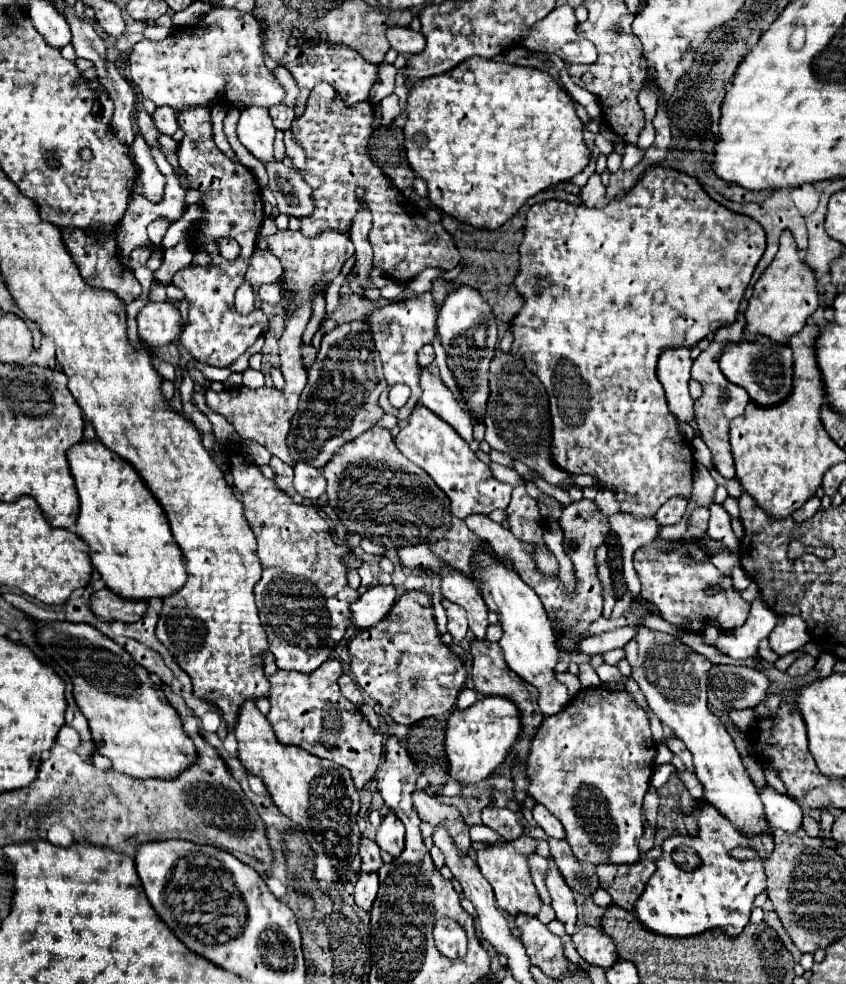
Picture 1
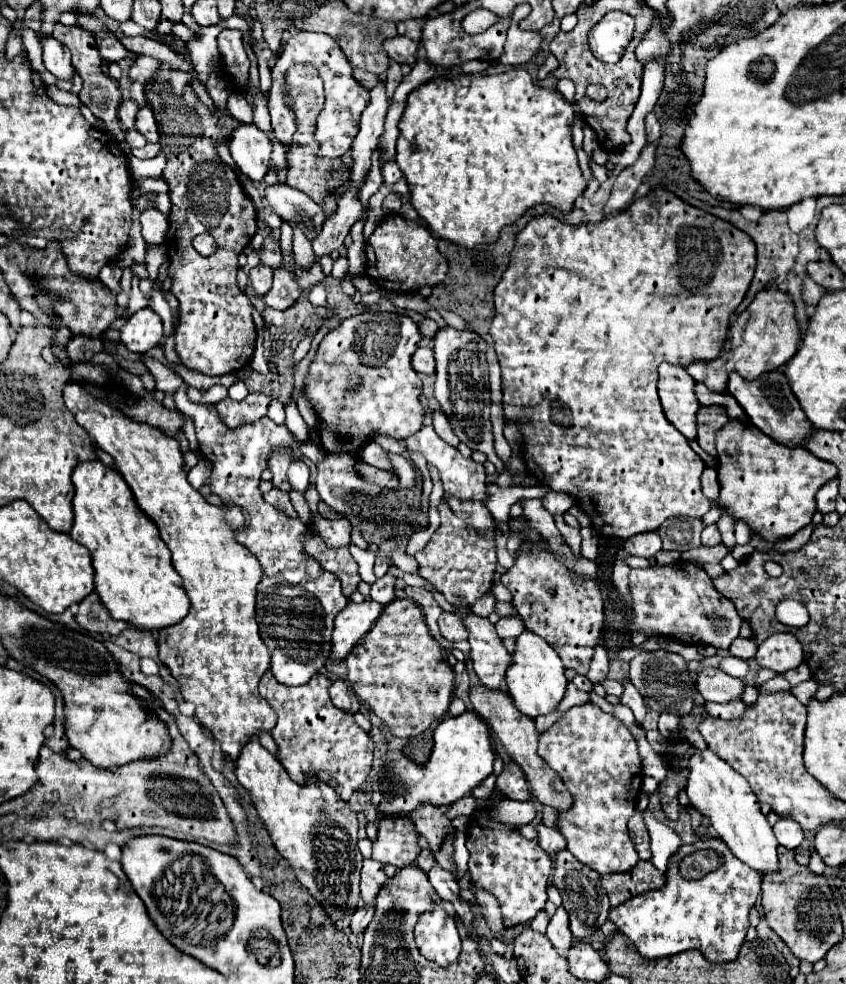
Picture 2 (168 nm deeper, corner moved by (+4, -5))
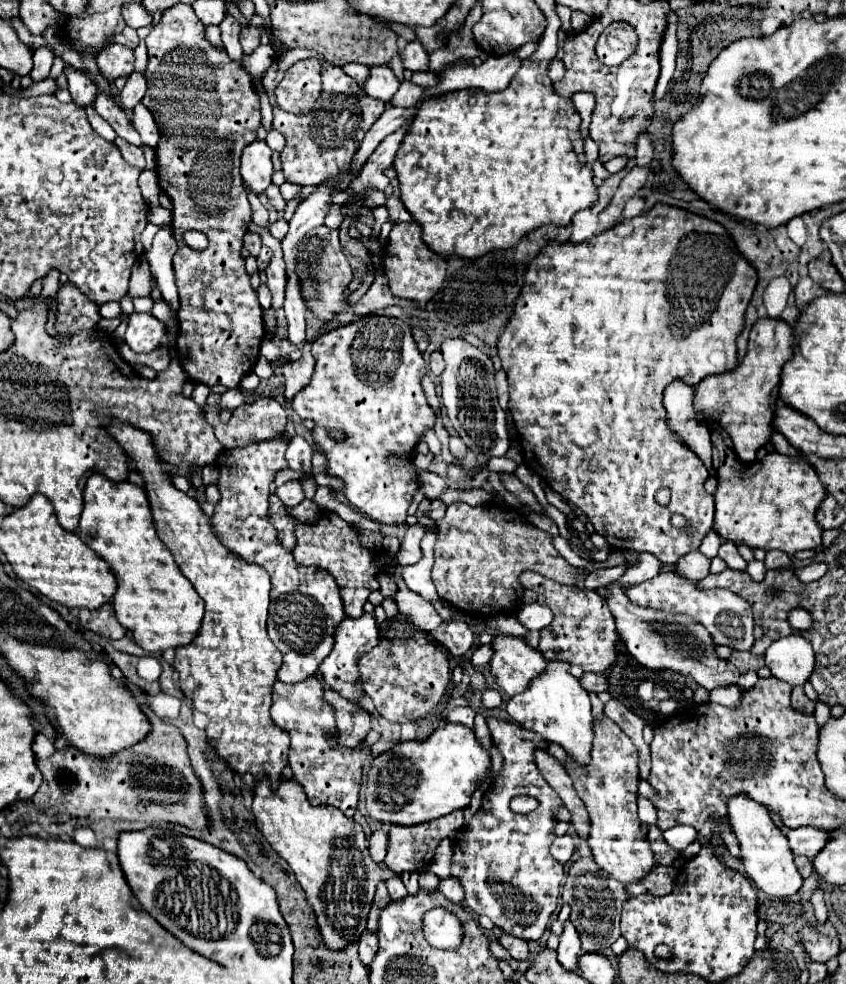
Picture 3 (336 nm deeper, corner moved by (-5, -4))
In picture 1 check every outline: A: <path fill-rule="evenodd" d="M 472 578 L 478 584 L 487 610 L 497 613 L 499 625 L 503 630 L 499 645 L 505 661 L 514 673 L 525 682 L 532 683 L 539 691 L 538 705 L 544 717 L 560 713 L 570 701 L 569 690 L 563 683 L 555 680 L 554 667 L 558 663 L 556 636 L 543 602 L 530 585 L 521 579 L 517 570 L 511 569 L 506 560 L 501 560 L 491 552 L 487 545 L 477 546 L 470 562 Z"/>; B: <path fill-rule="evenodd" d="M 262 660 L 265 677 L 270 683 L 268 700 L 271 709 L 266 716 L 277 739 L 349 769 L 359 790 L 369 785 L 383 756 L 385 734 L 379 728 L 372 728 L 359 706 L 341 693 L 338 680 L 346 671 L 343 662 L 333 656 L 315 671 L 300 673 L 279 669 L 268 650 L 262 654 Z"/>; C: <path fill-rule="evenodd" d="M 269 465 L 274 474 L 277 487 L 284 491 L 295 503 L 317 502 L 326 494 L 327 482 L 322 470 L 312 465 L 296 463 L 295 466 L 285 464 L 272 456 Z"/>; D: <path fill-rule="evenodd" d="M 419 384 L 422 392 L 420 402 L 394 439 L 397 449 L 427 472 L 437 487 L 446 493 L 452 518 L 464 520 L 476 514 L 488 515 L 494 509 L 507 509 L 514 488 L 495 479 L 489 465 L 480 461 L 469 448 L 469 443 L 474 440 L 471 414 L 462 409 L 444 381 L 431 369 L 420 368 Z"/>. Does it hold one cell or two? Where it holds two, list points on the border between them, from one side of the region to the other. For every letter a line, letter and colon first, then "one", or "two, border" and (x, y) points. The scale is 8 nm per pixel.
A: one
B: one
C: two, border (294, 466), (293, 486), (306, 499)
D: two, border (419, 403), (444, 420), (468, 443)

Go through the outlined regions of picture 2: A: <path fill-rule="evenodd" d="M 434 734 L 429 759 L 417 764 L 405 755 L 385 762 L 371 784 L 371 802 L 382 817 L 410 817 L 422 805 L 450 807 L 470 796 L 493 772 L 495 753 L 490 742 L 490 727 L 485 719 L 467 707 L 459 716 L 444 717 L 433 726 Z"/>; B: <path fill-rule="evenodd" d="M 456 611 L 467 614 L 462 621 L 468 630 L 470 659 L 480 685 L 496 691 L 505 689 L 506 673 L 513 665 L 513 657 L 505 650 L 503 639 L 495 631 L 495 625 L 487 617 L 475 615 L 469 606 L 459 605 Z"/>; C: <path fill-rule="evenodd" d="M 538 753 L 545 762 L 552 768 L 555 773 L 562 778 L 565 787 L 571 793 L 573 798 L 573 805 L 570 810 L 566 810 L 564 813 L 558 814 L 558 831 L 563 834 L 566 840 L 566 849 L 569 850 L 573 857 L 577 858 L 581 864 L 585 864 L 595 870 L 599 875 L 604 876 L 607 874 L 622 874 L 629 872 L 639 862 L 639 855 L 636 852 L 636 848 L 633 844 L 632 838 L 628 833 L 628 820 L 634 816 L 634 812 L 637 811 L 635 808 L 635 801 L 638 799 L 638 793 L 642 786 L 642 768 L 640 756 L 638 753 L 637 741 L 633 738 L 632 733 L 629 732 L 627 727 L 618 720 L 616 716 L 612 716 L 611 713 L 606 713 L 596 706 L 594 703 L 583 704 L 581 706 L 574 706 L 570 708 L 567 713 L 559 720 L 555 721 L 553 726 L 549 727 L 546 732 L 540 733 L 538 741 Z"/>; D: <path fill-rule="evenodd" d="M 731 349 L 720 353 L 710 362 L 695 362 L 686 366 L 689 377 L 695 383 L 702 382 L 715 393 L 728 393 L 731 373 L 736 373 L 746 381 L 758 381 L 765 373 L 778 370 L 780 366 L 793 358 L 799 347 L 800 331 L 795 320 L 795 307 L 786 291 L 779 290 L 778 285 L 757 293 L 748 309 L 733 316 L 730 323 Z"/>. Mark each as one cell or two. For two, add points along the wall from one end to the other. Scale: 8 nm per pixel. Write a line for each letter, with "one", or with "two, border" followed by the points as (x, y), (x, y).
A: one
B: one
C: one
D: one

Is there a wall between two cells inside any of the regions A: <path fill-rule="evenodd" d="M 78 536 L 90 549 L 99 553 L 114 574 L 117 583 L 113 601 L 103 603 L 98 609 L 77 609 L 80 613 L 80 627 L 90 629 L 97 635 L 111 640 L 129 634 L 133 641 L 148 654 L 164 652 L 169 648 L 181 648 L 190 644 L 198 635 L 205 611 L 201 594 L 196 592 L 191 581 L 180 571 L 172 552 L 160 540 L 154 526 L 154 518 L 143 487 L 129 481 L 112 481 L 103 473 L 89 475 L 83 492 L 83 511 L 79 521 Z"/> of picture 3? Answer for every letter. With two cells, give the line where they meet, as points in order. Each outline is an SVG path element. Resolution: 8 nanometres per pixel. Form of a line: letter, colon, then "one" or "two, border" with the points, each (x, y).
A: two, border (111, 601), (115, 618), (128, 633)

